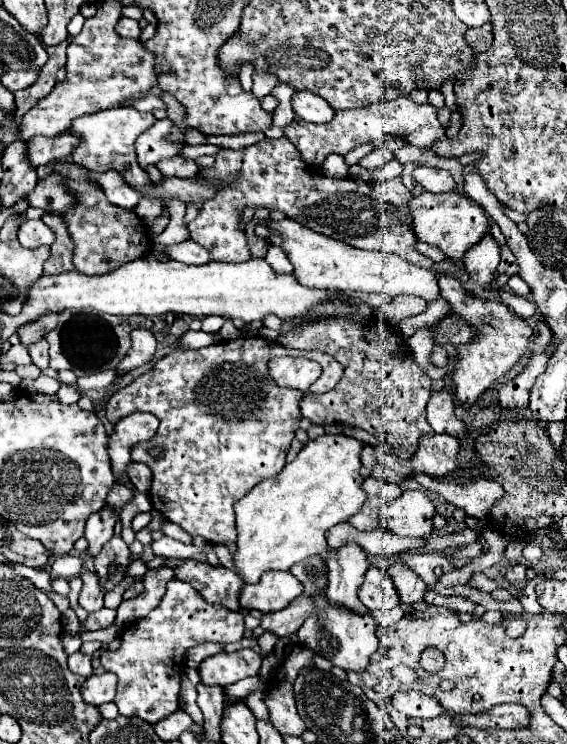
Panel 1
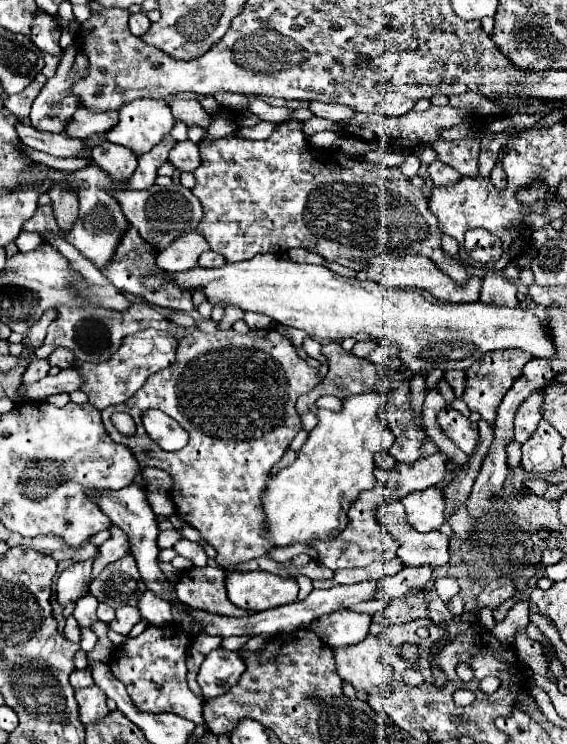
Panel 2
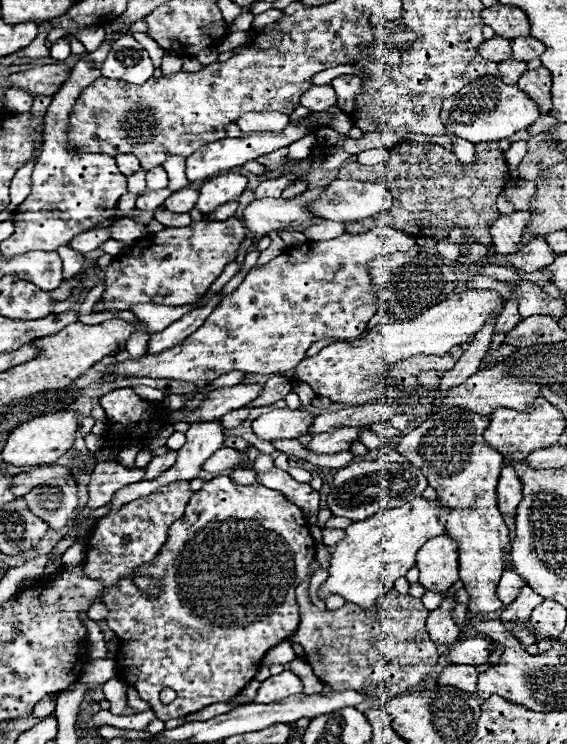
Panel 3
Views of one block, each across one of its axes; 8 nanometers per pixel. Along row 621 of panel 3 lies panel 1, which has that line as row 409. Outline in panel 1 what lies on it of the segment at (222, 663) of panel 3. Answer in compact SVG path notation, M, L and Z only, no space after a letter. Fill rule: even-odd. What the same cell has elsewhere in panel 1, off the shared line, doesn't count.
M240 336L236 340L218 342L198 350L172 350L148 372L140 374L128 386L114 392L106 404L106 418L112 426L134 412L150 412L158 416L160 426L156 434L144 444L136 444L132 448L132 462L144 462L150 466L154 474L152 488L148 492L152 506L170 522L182 526L192 538L200 536L206 542L224 546L228 542L236 542L238 534L234 504L246 496L260 480L276 476L286 464L290 442L294 440L294 434L302 420L298 402L304 392L296 388L282 388L272 380L268 374L268 362L278 356L310 358L322 366L322 376L312 384L312 394L332 390L344 372L342 366L324 352L290 350L264 336ZM154 446L164 448L164 454L160 458L152 458L148 454L148 448Z

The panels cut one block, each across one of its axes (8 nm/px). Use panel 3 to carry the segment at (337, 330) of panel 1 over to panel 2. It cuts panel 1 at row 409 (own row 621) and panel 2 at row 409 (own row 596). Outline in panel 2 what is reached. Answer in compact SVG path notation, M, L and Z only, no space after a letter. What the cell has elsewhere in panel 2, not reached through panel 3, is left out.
M322 342L322 354L326 356L330 370L328 370L326 378L314 390L310 390L308 394L298 398L296 410L300 414L308 412L310 406L316 404L316 400L324 394L332 394L332 396L344 400L344 398L350 398L352 394L378 392L384 398L380 418L382 418L382 422L386 422L386 426L394 434L394 444L390 446L388 452L392 454L392 458L396 458L396 462L406 462L406 464L416 462L422 456L420 446L426 438L426 430L424 430L423 424L414 416L414 412L410 408L410 378L414 374L410 370L392 370L392 368L374 364L368 358L358 358L352 352L344 352L340 342Z

